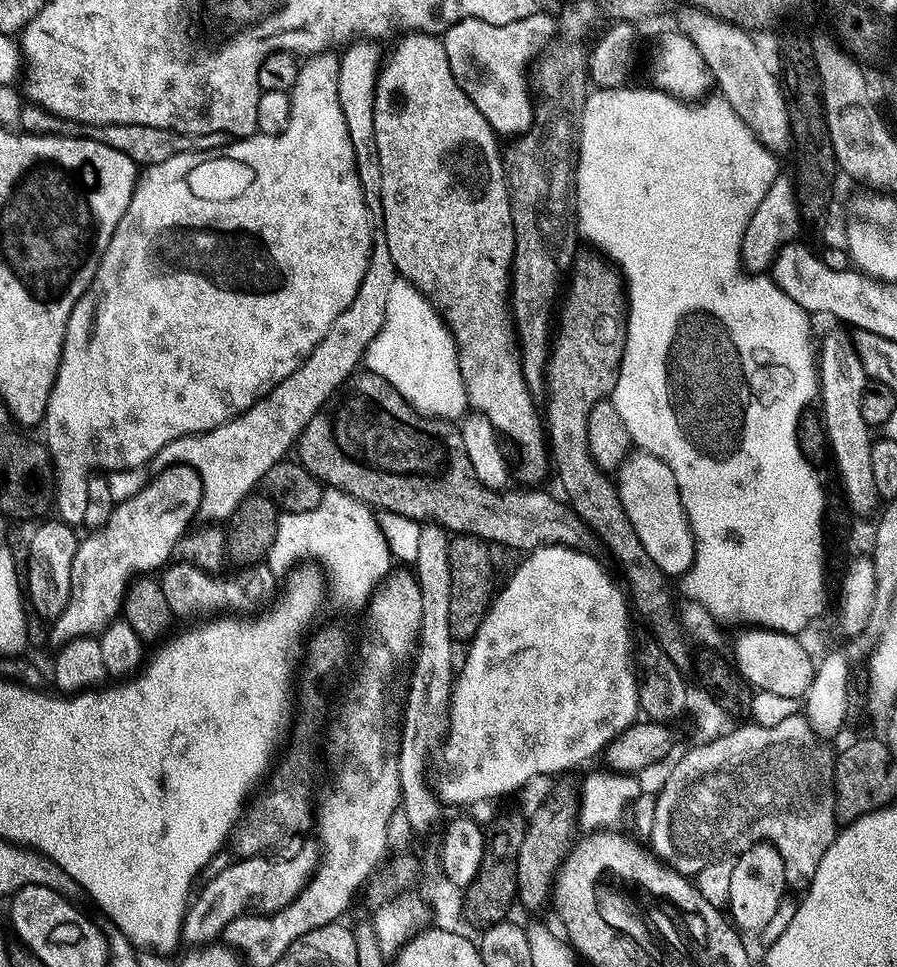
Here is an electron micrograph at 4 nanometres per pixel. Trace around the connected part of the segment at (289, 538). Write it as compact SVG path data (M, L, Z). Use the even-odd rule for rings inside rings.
M328 488L322 502L314 506L314 510L306 510L302 514L284 512L280 516L276 537L266 560L277 574L283 574L295 560L317 560L328 571L328 584L332 587L333 598L341 600L344 604L350 603L355 596L363 598L372 596L377 584L393 571L391 568L392 564L394 565L394 557L380 529L377 513L358 498L340 492L336 488Z

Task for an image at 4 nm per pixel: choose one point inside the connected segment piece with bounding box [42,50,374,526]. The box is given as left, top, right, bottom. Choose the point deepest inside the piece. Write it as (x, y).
(229, 267)

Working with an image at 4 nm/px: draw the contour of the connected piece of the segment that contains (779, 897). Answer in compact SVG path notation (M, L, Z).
M770 843L755 844L749 852L739 853L732 864L730 876L730 896L727 907L730 909L730 920L741 933L763 933L765 926L774 918L778 906L786 899L786 870L782 854Z

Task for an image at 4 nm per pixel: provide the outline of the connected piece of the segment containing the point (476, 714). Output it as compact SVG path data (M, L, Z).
M561 544L537 548L523 557L516 573L508 580L504 589L495 593L492 606L484 616L482 626L467 645L464 665L459 665L452 681L452 693L448 702L448 731L438 748L440 769L436 772L434 792L445 805L476 804L479 800L492 800L504 796L523 786L535 776L548 776L551 772L564 772L591 756L599 757L616 737L638 720L641 711L639 702L638 672L634 667L632 632L628 629L630 604L625 593L620 593L612 576L595 560L592 552L581 552L575 548L564 548Z

